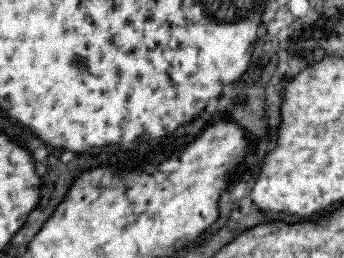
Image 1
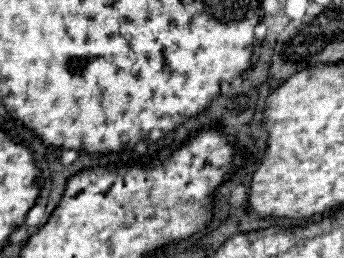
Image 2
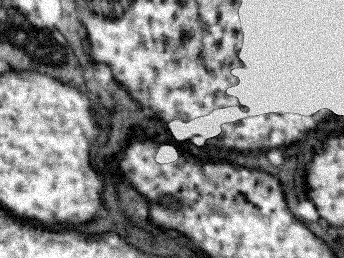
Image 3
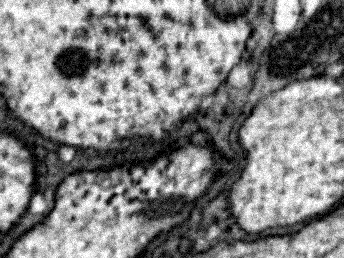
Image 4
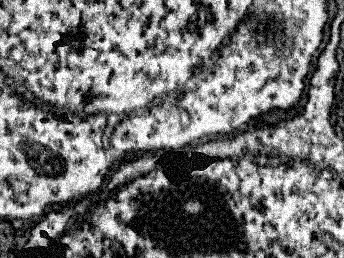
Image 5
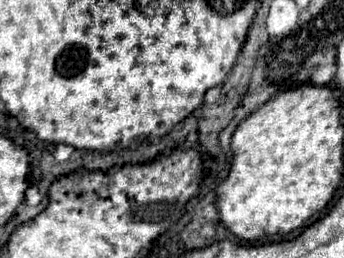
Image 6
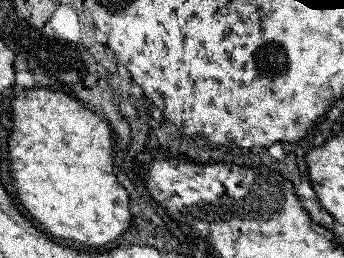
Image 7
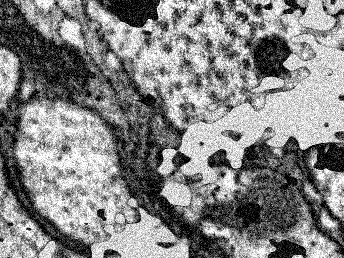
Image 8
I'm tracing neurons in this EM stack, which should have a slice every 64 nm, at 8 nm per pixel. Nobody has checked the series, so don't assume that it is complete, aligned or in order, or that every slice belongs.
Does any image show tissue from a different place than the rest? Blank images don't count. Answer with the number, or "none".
5

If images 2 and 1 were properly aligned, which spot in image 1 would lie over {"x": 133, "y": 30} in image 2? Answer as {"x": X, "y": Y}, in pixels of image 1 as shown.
{"x": 133, "y": 30}

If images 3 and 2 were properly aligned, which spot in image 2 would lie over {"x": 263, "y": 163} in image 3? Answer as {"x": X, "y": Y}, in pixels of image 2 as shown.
{"x": 80, "y": 163}

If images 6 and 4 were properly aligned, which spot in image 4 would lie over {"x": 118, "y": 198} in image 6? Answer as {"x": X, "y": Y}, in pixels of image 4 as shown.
{"x": 115, "y": 196}

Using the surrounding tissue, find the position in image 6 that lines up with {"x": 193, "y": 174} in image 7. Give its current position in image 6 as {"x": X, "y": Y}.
{"x": 151, "y": 176}

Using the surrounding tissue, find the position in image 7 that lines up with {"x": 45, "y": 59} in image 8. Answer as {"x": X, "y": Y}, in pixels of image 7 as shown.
{"x": 45, "y": 57}

